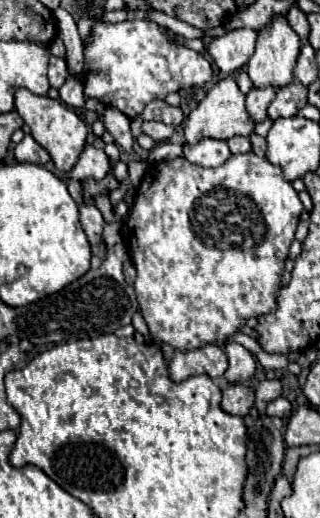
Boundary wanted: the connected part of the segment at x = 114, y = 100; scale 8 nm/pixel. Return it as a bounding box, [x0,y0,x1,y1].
[84,20,212,136]

